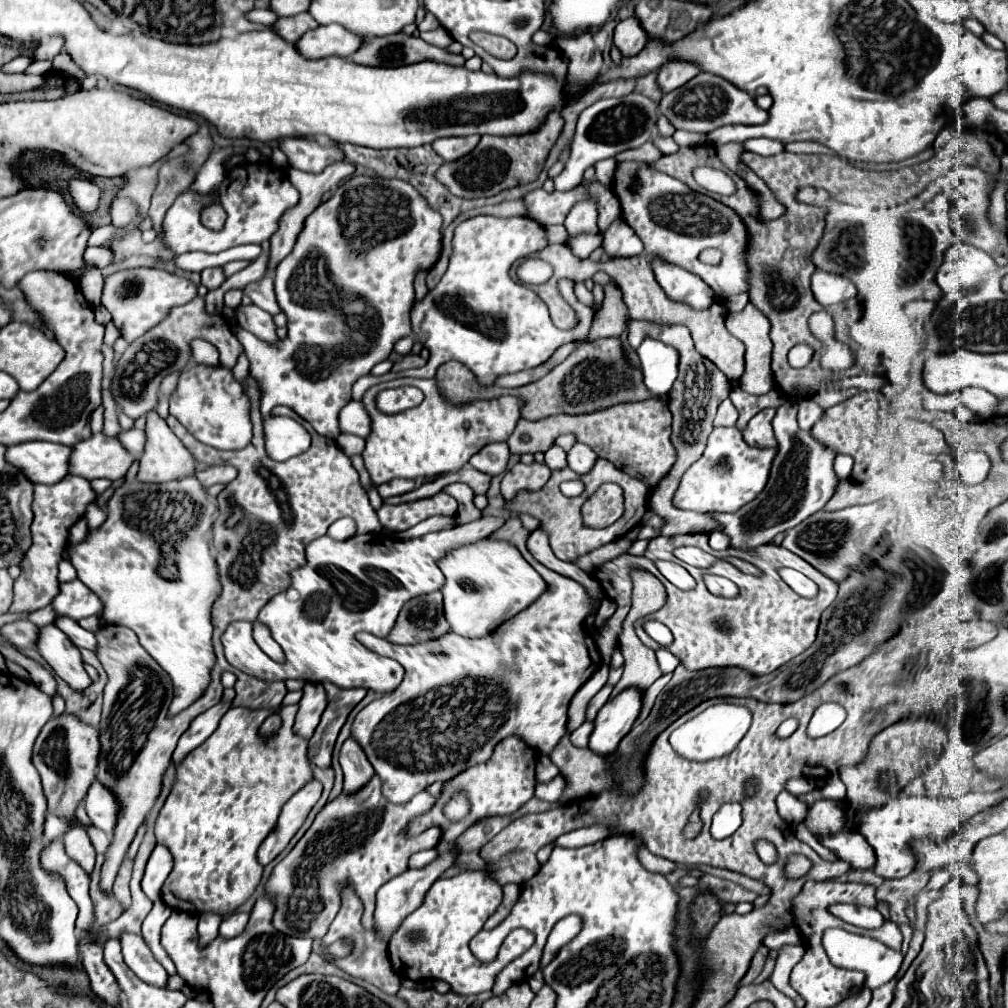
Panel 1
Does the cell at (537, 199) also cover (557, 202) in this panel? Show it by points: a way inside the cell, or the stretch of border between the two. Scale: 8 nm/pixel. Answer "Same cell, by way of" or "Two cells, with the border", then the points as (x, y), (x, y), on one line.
Same cell, by way of (547, 204)

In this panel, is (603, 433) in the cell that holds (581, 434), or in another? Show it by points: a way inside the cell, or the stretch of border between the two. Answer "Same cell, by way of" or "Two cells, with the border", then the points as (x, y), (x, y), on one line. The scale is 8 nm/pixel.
Same cell, by way of (592, 437)

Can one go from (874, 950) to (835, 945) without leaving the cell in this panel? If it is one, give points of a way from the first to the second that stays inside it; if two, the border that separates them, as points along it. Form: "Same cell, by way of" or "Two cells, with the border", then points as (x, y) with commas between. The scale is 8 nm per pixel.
Same cell, by way of (854, 950)

